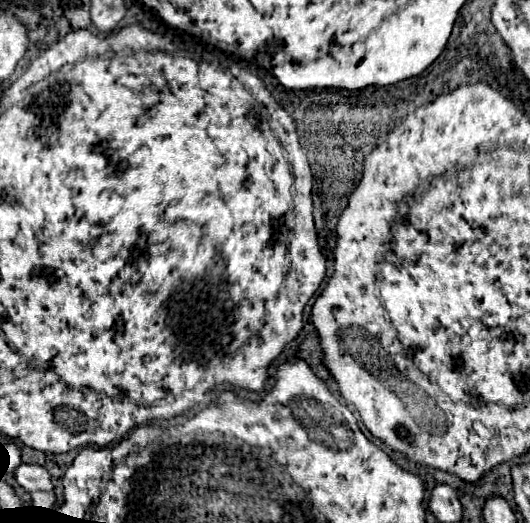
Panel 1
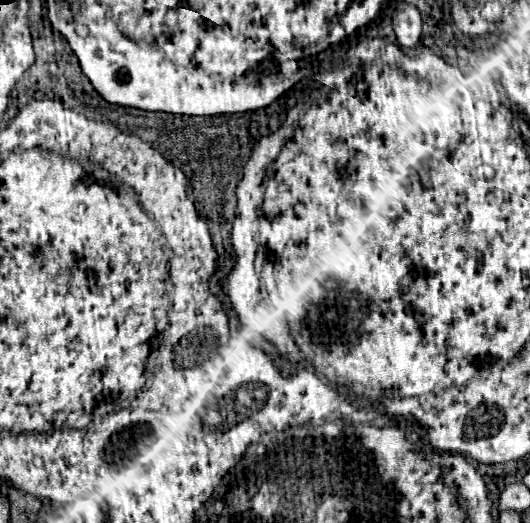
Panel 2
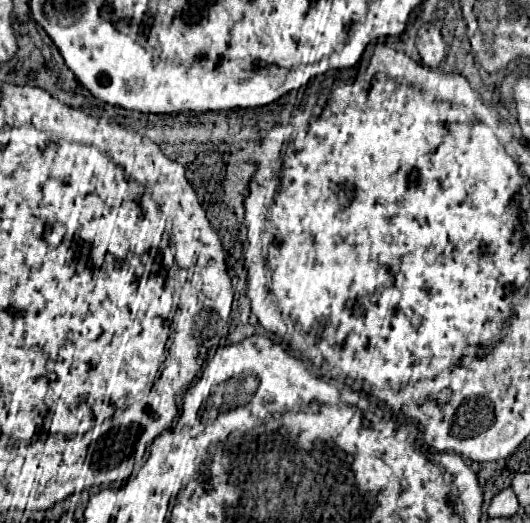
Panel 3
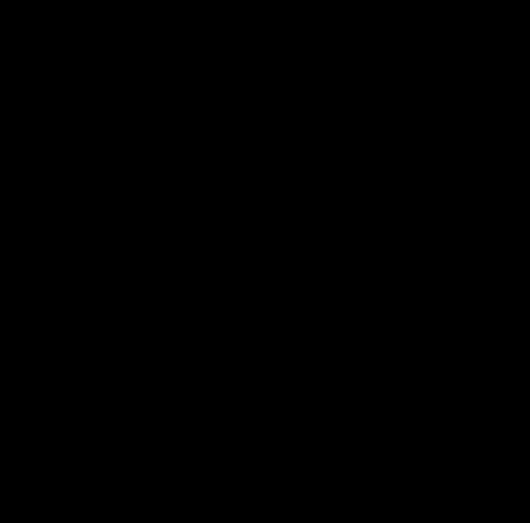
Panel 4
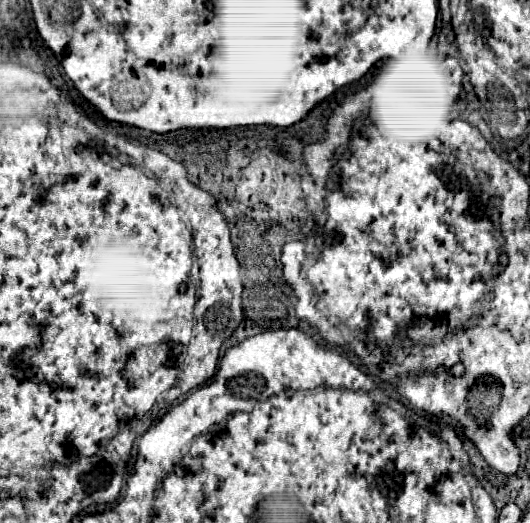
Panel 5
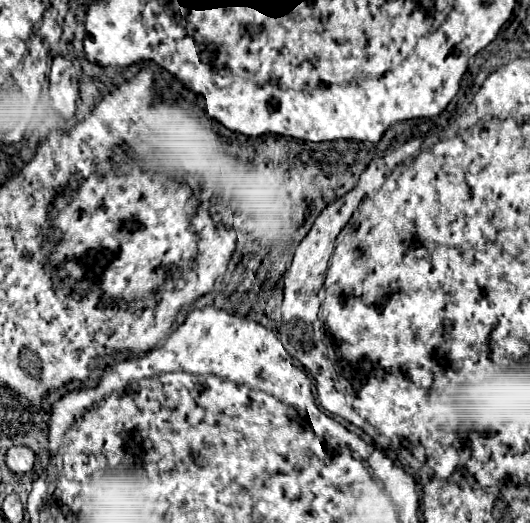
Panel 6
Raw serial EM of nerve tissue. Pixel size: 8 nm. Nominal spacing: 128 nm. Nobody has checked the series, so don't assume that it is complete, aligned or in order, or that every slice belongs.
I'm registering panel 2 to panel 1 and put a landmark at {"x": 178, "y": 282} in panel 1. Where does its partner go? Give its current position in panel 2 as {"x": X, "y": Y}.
{"x": 362, "y": 279}

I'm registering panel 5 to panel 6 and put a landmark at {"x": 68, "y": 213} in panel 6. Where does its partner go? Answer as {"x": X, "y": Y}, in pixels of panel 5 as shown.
{"x": 454, "y": 220}

